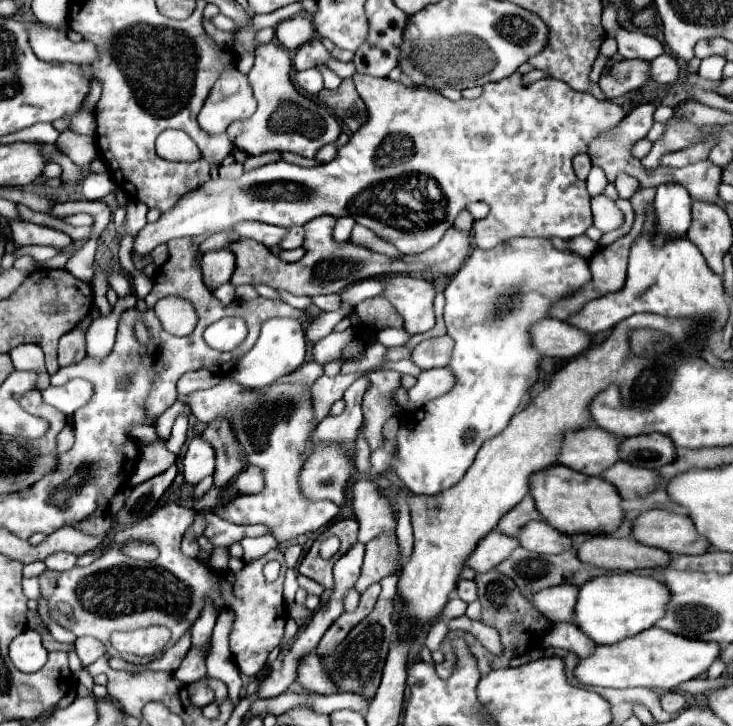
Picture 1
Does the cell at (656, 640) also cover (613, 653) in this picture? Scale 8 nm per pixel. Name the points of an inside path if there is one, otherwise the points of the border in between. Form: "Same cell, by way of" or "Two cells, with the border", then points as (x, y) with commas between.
Same cell, by way of (634, 648)

